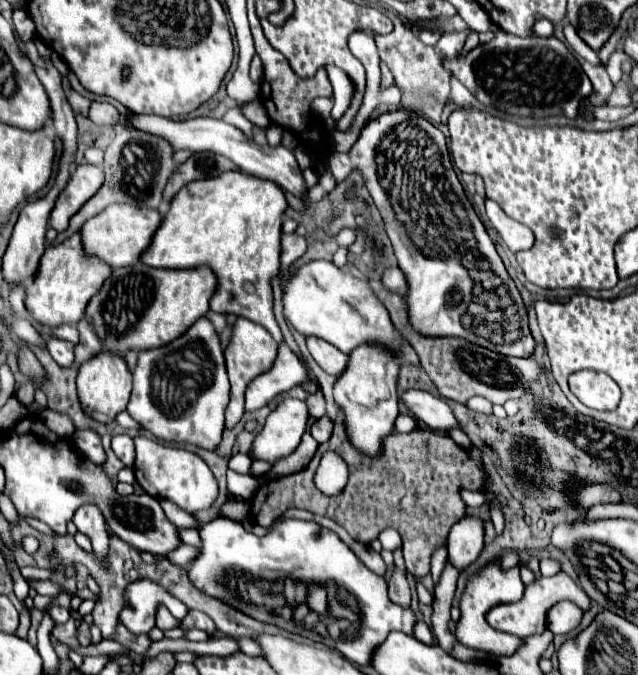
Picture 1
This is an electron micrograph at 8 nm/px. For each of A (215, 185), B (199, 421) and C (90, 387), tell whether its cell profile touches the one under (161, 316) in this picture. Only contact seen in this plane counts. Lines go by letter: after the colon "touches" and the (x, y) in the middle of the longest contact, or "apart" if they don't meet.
A: touches (185, 268)
B: touches (174, 339)
C: touches (114, 351)

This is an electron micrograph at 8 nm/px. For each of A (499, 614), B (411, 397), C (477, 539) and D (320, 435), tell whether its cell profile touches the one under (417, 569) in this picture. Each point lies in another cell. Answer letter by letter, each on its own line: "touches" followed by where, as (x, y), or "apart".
A: apart
B: touches (437, 430)
C: touches (451, 527)
D: touches (331, 434)

